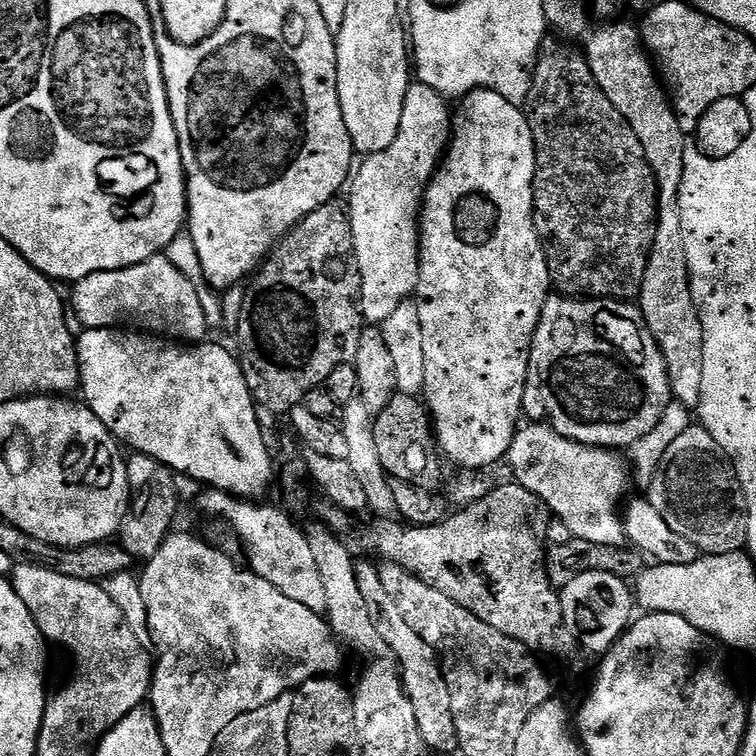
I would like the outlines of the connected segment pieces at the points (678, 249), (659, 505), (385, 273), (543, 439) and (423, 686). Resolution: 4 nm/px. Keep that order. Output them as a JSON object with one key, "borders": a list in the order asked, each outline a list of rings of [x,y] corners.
{"borders":[[[[600,22],[596,29],[585,38],[582,51],[587,60],[598,86],[614,102],[618,114],[630,122],[634,134],[638,134],[638,142],[642,142],[642,150],[646,150],[646,159],[656,175],[656,190],[660,194],[660,207],[656,221],[656,233],[652,249],[648,255],[648,265],[644,274],[644,281],[640,287],[638,307],[646,318],[646,326],[650,334],[658,342],[662,350],[662,358],[666,362],[666,370],[670,378],[670,386],[675,403],[684,404],[689,410],[695,409],[702,398],[702,322],[698,318],[698,310],[694,306],[694,298],[688,281],[688,267],[686,266],[686,250],[682,242],[682,218],[680,217],[680,187],[682,186],[682,170],[684,169],[684,149],[686,147],[685,129],[681,128],[680,120],[676,117],[675,107],[666,95],[665,85],[650,59],[642,43],[642,32],[632,24],[616,24],[620,22]]],[[[693,426],[681,434],[666,449],[666,455],[658,466],[658,474],[646,490],[646,499],[665,518],[671,530],[692,542],[700,554],[717,556],[741,551],[748,542],[748,509],[744,507],[744,491],[736,470],[732,466],[729,453],[725,452],[716,437],[703,426]]],[[[419,82],[409,83],[398,134],[386,150],[365,155],[364,165],[361,168],[359,165],[351,177],[352,193],[346,199],[346,207],[352,223],[352,245],[360,271],[360,314],[369,325],[383,325],[400,303],[415,293],[416,283],[420,280],[420,214],[428,183],[435,176],[448,147],[452,130],[448,104],[449,101],[430,86]]],[[[528,422],[512,439],[506,464],[516,475],[515,483],[539,498],[553,517],[566,522],[577,541],[620,546],[626,540],[620,511],[628,480],[630,484],[629,465],[620,456],[610,448],[591,448],[568,440],[543,422]]],[[[360,560],[356,566],[358,578],[358,590],[362,590],[362,598],[366,598],[366,607],[370,610],[370,618],[374,618],[374,626],[378,626],[378,634],[382,634],[394,650],[396,663],[404,682],[404,689],[414,706],[414,715],[418,717],[418,730],[422,734],[425,745],[429,749],[437,748],[440,752],[448,752],[457,747],[456,723],[454,722],[454,710],[452,709],[452,695],[450,686],[444,677],[444,666],[435,650],[424,641],[406,622],[402,616],[402,610],[398,608],[398,602],[390,598],[386,586],[382,586],[379,567],[368,560]]]]}

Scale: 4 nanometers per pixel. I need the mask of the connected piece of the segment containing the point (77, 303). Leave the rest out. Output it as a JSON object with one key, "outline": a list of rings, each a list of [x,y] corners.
{"outline":[[[164,254],[122,270],[95,272],[75,281],[73,288],[70,304],[84,328],[135,326],[173,342],[200,342],[210,331],[197,281],[186,278]]]}

